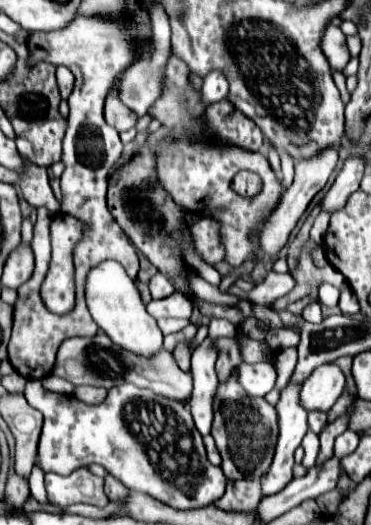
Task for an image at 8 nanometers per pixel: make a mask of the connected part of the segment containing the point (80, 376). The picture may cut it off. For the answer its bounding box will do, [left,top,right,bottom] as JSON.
[53,332,193,400]

